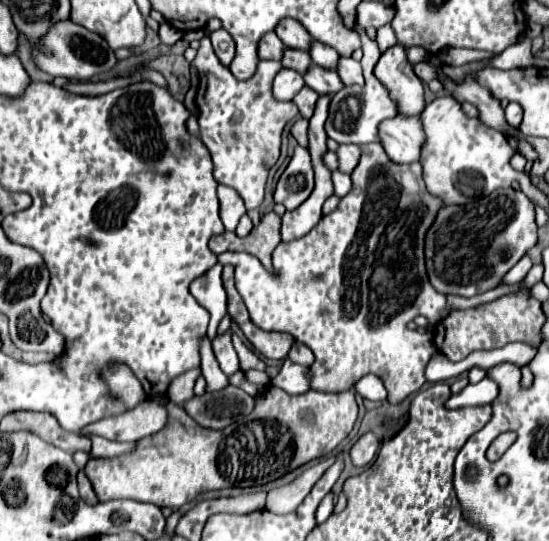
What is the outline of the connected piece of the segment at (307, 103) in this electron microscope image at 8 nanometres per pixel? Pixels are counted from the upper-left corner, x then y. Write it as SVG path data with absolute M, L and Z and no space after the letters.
M303 87L303 89L301 89L297 95L295 95L293 103L299 107L299 113L301 113L301 117L309 119L309 117L313 115L313 109L315 109L315 103L317 103L317 99L319 99L319 95L317 95L313 89L309 89L309 87Z

